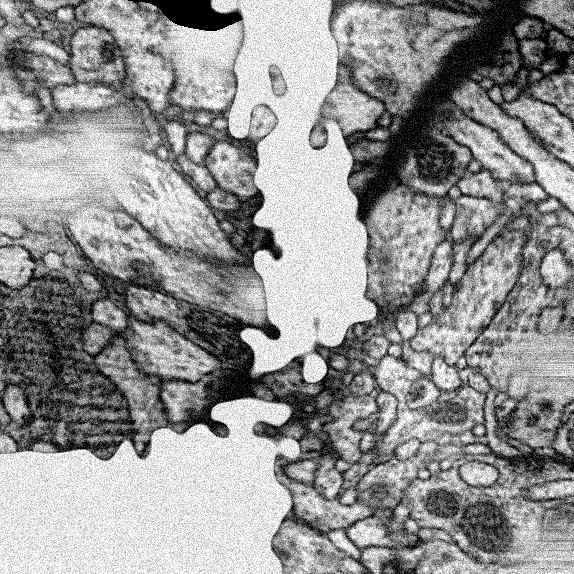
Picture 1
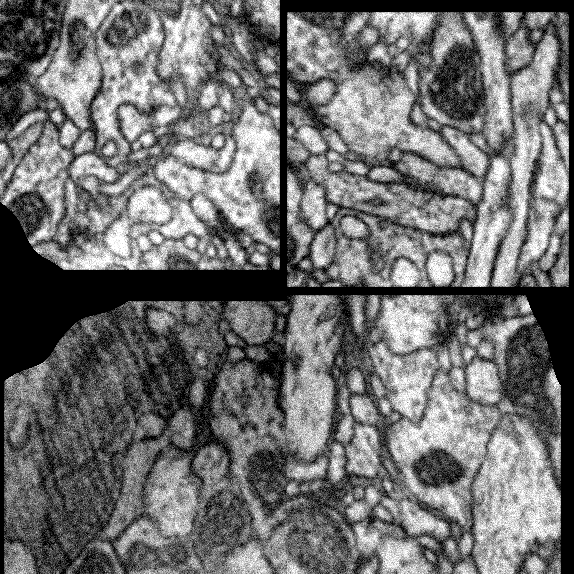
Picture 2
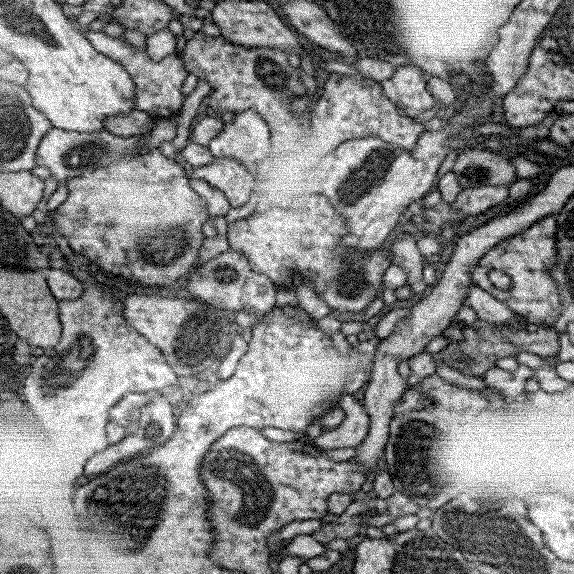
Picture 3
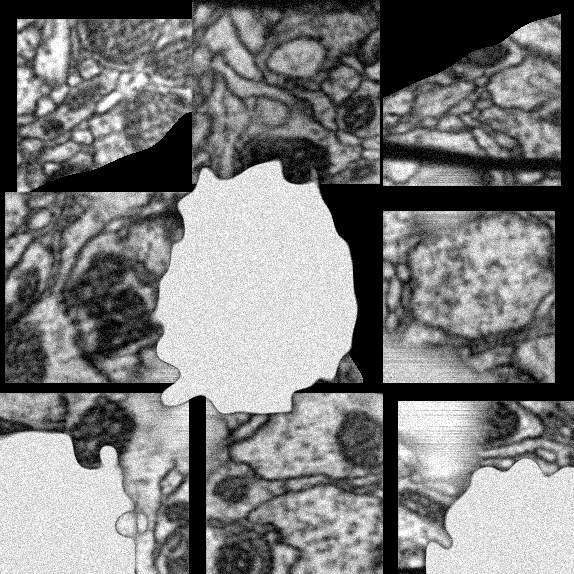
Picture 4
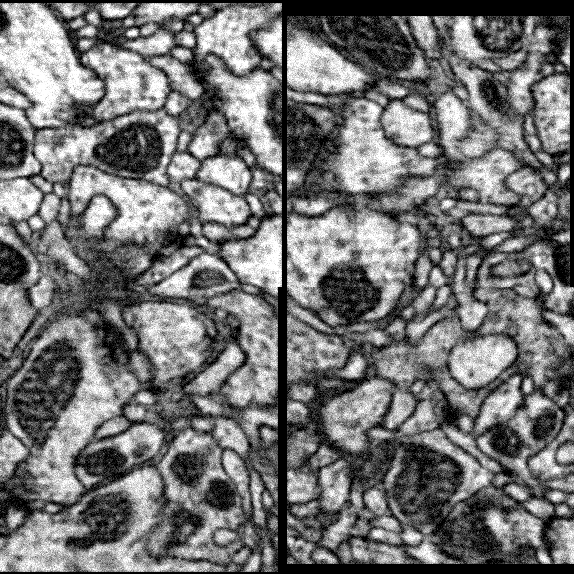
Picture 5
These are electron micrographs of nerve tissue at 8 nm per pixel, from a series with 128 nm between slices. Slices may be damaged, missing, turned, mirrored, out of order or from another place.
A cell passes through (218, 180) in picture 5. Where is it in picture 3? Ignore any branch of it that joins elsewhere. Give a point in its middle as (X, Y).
(247, 138)

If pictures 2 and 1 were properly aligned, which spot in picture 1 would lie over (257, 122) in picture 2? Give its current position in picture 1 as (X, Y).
(393, 375)

